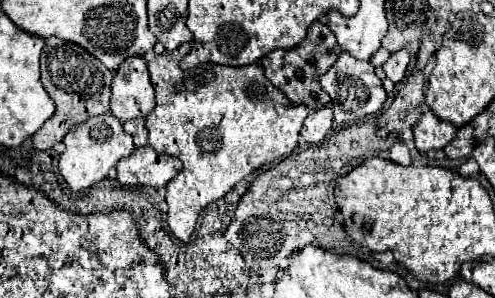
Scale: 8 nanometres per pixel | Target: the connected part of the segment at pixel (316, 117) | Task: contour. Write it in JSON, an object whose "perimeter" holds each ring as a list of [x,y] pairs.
{"perimeter":[[[324,106],[322,110],[316,110],[312,114],[308,114],[308,118],[304,120],[304,126],[302,126],[302,138],[310,144],[318,144],[322,142],[322,138],[326,136],[326,132],[330,130],[332,126],[332,108],[330,106]]]}

